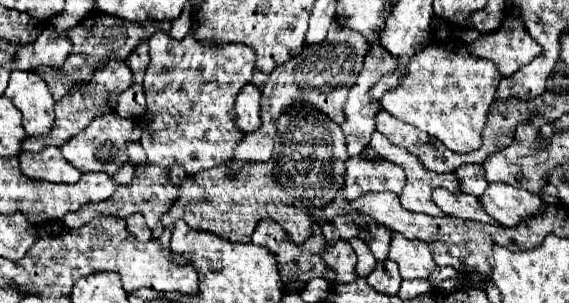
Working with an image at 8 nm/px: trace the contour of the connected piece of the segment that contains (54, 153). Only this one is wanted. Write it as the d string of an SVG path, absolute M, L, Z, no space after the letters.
M47 146L37 154L23 152L19 154L19 164L25 176L29 178L41 178L49 182L67 182L67 184L73 184L81 178L81 172L73 164L65 162L57 146Z

